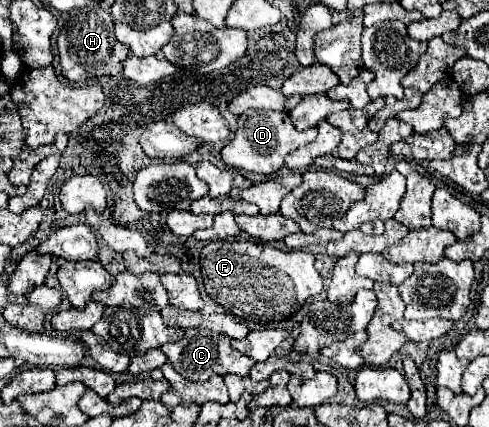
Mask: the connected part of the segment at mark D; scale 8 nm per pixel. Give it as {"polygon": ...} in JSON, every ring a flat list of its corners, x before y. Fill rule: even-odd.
{"polygon":[[250,109,238,117,236,137,222,149,222,161,234,169,270,175,270,173,276,173,282,169,284,159,292,151,296,151,300,145,308,145,314,139,316,139,316,129,308,129,302,133,296,131,288,113,282,115,282,111]]}

